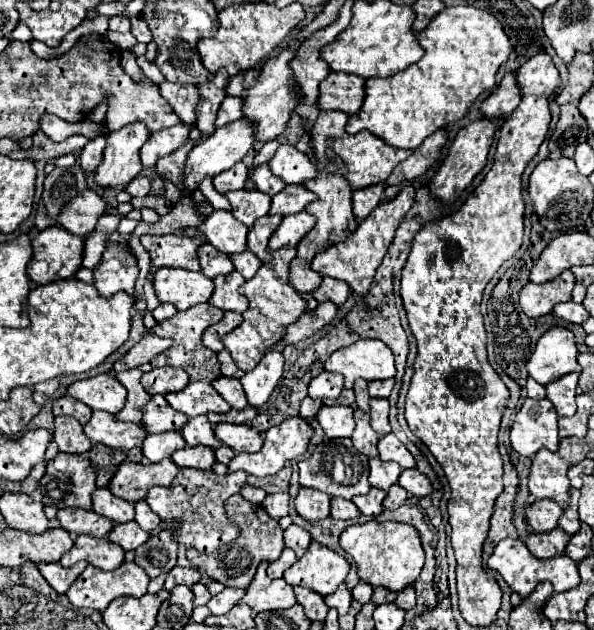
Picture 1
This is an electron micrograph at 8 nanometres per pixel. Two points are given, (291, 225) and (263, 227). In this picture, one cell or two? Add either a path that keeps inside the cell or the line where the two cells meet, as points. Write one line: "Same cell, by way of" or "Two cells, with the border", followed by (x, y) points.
Two cells, with the border (271, 251), (268, 246), (270, 238), (273, 236), (273, 233), (280, 227), (283, 217)

